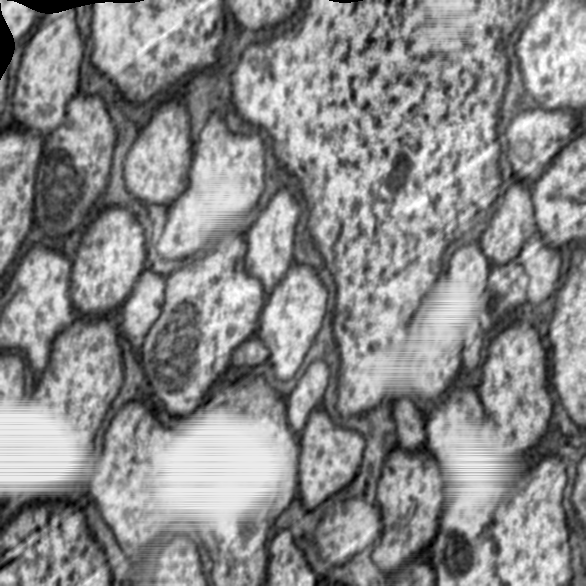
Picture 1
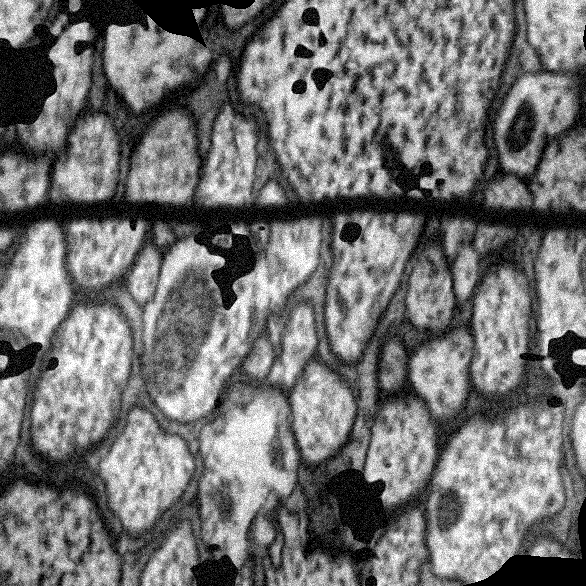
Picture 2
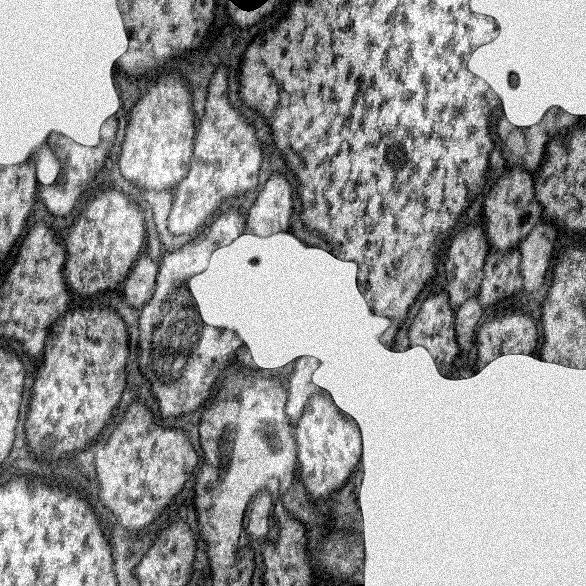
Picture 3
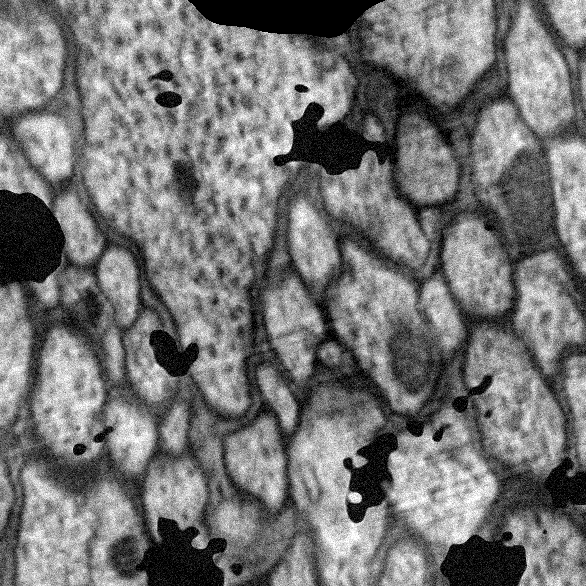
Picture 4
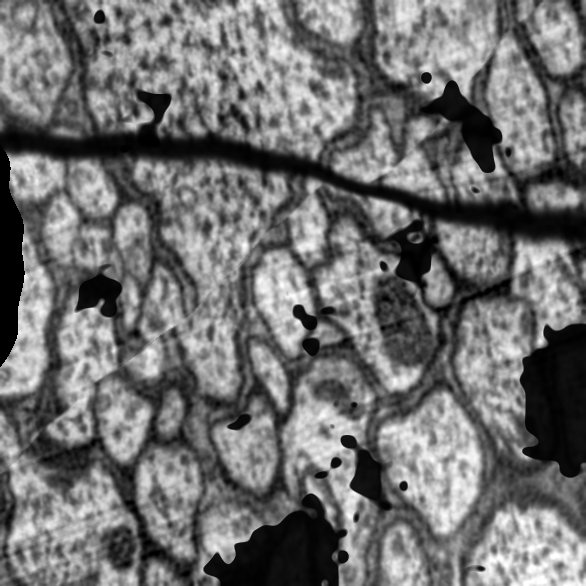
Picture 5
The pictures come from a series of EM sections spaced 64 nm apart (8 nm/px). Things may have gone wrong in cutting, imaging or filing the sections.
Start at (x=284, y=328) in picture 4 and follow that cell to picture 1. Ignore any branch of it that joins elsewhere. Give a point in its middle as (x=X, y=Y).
(x=291, y=320)

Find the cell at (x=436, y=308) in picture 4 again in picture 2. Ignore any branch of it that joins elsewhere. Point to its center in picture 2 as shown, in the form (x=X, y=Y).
(x=142, y=285)

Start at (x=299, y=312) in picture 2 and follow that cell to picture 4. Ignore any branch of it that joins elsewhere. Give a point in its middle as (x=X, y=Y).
(x=278, y=400)

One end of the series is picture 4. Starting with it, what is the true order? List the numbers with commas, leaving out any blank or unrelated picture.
4, 1, 5, 3, 2

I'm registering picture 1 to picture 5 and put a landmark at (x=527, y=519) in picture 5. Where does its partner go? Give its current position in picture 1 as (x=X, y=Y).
(x=48, y=519)

